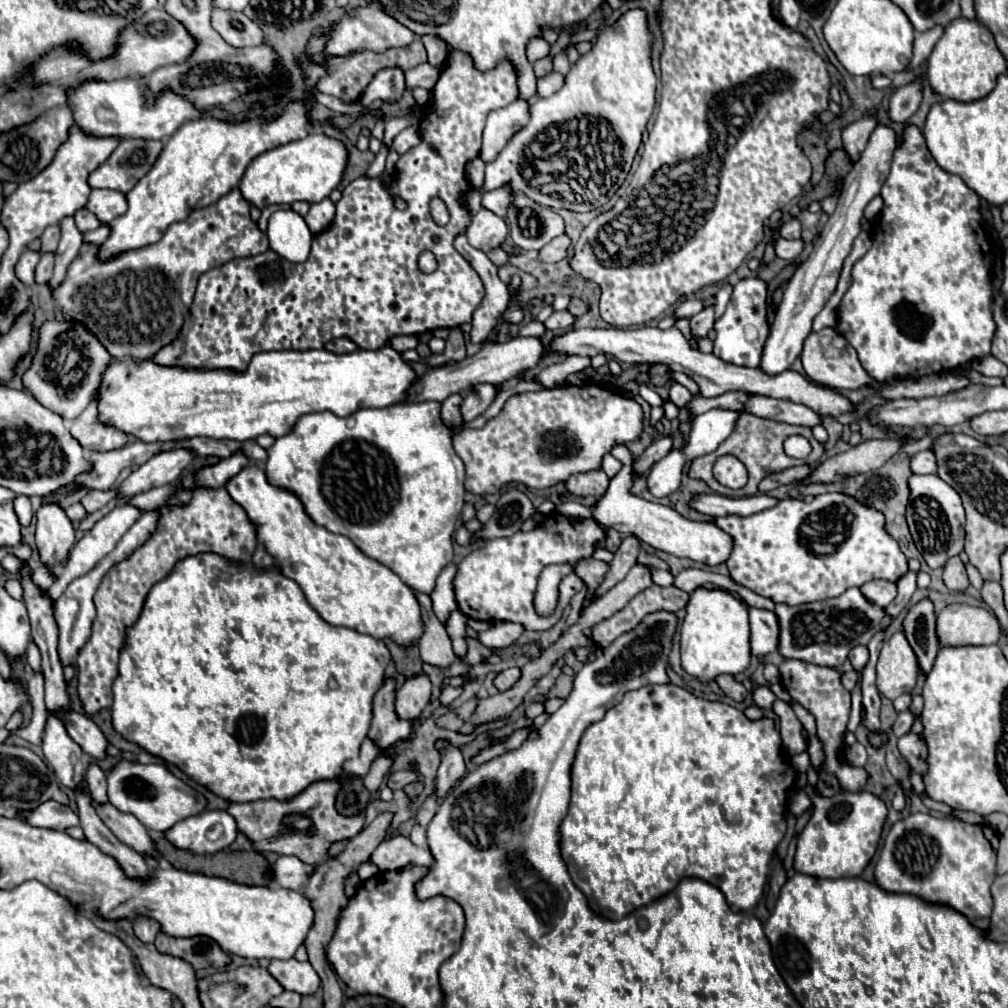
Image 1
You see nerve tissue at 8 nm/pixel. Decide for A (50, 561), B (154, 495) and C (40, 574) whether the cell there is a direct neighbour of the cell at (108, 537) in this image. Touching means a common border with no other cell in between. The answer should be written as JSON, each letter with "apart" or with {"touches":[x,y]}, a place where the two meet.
{"A":{"touches":[69,551]},"B":{"touches":[136,507]},"C":{"touches":[52,584]}}

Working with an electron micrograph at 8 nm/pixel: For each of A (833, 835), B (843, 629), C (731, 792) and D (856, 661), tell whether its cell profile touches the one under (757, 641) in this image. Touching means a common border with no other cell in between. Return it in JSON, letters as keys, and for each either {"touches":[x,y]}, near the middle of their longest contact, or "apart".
{"A":"apart","B":{"touches":[779,629]},"C":"apart","D":"apart"}

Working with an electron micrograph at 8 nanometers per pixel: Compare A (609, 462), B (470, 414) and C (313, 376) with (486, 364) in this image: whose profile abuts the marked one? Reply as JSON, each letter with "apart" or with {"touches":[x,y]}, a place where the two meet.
{"A":"apart","B":{"touches":[481,383]},"C":{"touches":[411,387]}}

